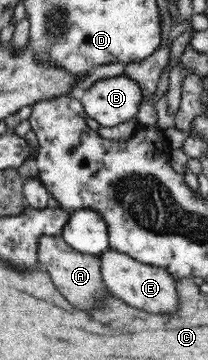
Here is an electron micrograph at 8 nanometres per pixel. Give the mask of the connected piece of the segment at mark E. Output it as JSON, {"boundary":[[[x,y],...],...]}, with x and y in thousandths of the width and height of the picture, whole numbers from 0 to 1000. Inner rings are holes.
{"boundary":[[[538,692],[486,703],[471,714],[505,794],[553,825],[591,831],[611,847],[688,858],[707,869],[841,869],[861,858],[846,775],[803,750],[649,725],[601,703]]]}

